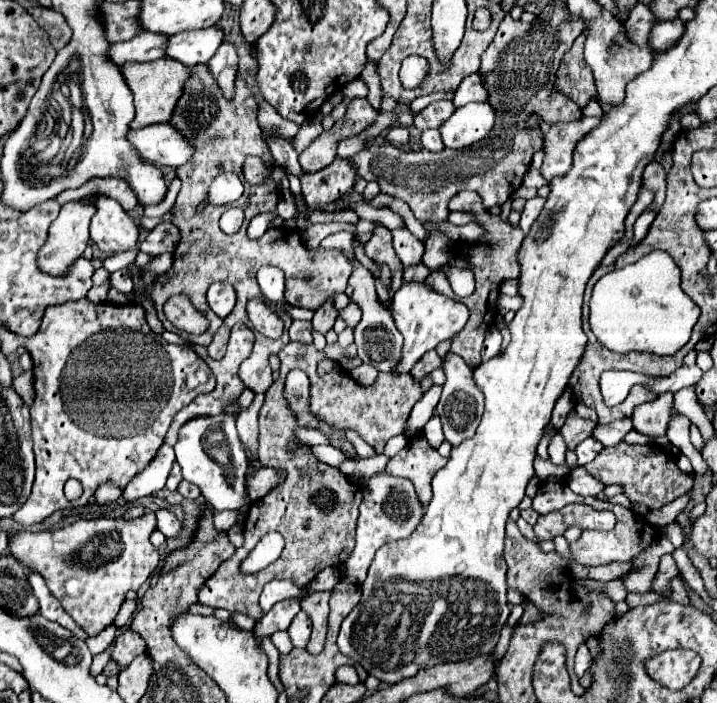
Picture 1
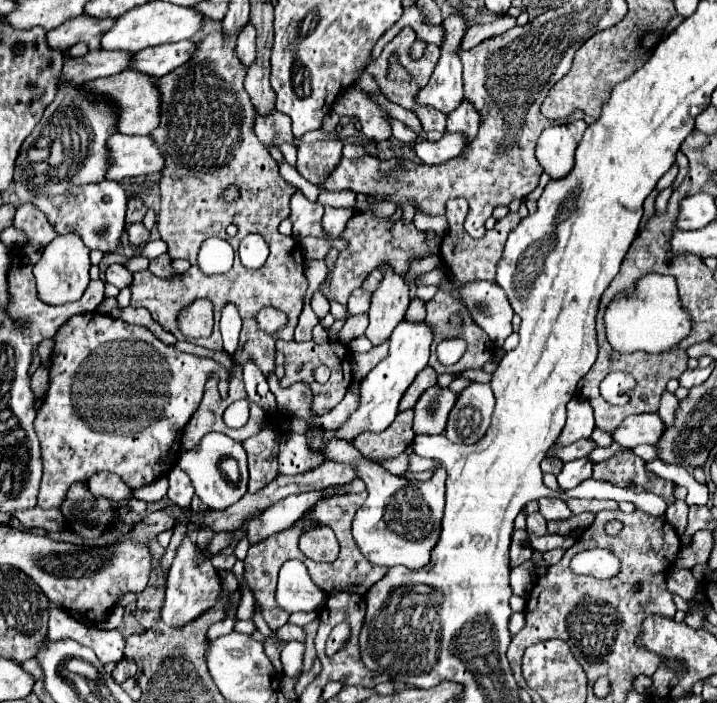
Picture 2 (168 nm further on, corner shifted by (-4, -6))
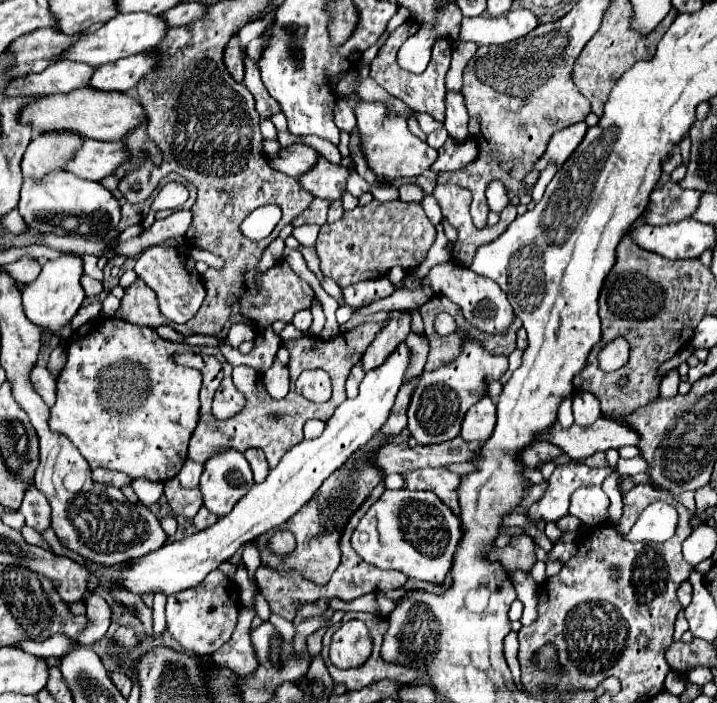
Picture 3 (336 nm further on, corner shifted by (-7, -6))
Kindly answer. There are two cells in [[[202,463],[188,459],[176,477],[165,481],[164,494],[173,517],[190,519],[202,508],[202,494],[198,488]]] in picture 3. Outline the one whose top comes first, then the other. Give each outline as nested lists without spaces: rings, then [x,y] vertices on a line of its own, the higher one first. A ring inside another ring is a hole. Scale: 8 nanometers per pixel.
[[[188,459],[185,464],[181,467],[179,474],[176,478],[179,479],[179,483],[185,488],[198,487],[200,477],[202,473],[202,463],[197,463],[193,460]]]
[[[176,477],[165,481],[164,486],[164,494],[167,497],[167,503],[172,510],[173,517],[193,519],[199,509],[204,506],[202,494],[198,487],[185,488]]]

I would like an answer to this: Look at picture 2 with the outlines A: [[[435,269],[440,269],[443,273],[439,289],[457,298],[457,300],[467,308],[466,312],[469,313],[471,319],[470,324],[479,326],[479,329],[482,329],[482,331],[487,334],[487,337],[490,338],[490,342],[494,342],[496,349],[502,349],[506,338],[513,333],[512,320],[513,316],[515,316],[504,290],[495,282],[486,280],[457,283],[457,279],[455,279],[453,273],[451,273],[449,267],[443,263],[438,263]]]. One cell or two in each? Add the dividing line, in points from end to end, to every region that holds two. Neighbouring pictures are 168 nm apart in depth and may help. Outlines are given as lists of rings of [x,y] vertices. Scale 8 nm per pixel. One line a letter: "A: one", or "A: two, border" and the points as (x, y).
A: one

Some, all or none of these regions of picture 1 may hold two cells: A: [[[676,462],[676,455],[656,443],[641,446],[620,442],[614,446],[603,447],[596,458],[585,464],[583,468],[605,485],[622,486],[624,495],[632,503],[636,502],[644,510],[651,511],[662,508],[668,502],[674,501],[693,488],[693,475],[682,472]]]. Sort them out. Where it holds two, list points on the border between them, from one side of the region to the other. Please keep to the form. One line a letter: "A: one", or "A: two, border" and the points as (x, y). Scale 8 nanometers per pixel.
A: one

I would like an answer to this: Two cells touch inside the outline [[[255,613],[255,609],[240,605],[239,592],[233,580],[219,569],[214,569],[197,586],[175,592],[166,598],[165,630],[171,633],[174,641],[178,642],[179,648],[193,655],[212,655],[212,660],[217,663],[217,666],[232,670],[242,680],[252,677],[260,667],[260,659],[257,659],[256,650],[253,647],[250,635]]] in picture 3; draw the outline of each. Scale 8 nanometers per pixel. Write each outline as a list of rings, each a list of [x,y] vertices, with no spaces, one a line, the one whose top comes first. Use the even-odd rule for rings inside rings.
[[[219,569],[211,571],[200,584],[166,598],[166,631],[171,633],[179,648],[193,655],[213,655],[232,638],[240,613],[237,587]]]
[[[242,605],[232,638],[212,655],[217,666],[232,670],[240,680],[252,677],[260,667],[260,659],[257,659],[250,635],[255,613],[255,609]]]

